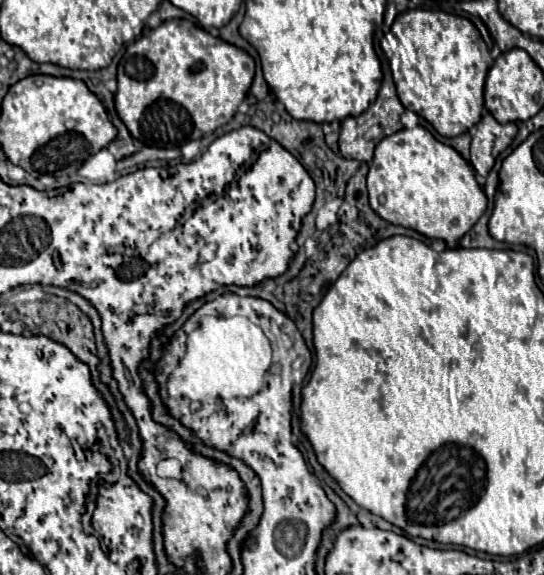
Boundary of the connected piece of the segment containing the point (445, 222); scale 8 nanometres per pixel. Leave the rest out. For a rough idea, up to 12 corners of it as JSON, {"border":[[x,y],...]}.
{"border":[[423,126],[377,144],[369,206],[459,242],[487,208],[471,164]]}

